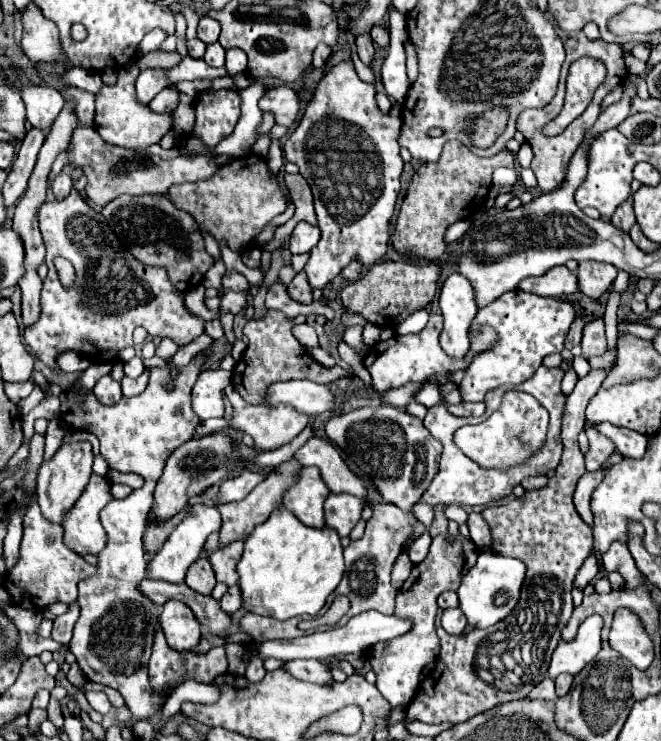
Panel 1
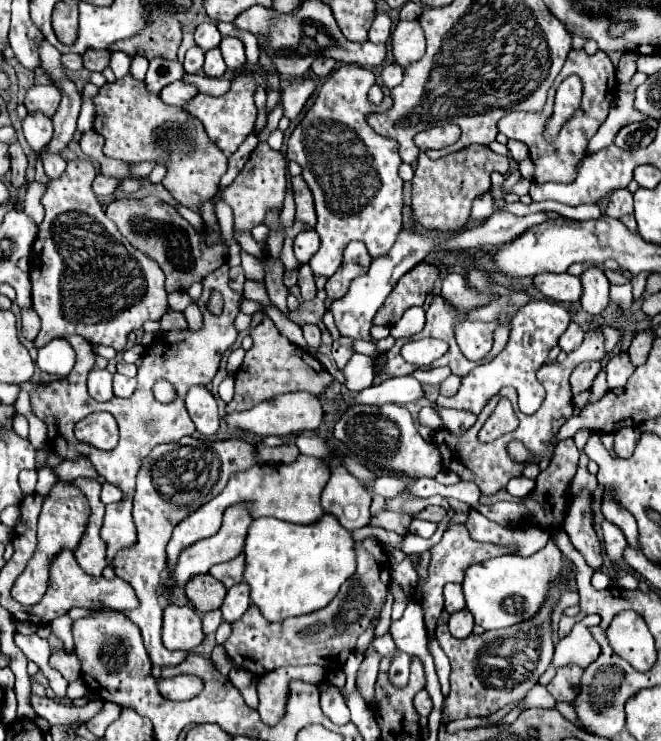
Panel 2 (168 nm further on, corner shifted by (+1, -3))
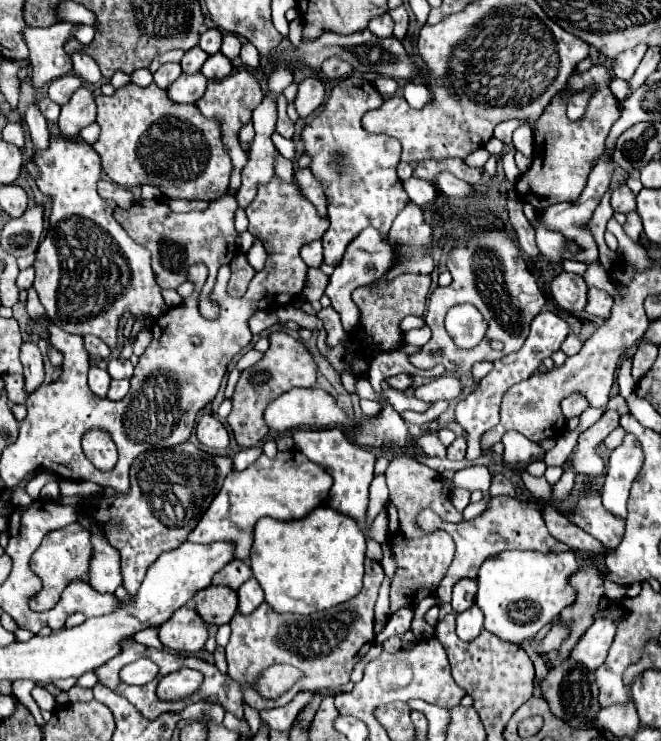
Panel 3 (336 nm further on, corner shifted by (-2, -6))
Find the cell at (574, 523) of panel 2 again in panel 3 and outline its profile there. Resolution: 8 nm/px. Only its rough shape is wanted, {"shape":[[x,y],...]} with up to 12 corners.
{"shape":[[596,561],[572,577],[576,601],[560,613],[570,625],[558,649],[568,659],[604,599]]}

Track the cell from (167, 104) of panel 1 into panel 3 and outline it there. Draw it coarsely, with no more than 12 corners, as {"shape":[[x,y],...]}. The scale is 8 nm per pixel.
{"shape":[[182,73],[168,95],[176,103],[196,103],[206,89],[202,73]]}

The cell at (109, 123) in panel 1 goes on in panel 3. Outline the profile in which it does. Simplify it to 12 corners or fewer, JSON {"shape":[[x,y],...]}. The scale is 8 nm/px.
{"shape":[[154,83],[96,97],[92,147],[122,187],[216,201],[218,119]]}

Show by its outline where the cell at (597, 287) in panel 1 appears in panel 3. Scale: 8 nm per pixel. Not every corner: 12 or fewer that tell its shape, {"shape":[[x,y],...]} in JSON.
{"shape":[[590,287],[588,313],[608,319],[612,297]]}

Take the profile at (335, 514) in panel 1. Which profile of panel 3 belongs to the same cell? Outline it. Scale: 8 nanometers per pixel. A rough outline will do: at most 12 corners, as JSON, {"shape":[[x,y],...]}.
{"shape":[[338,427],[298,429],[296,449],[332,475],[330,507],[366,523],[376,455]]}

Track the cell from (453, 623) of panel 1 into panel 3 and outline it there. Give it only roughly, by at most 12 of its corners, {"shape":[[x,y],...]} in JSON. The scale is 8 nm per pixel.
{"shape":[[478,605],[458,613],[456,633],[472,641],[484,629],[484,615]]}

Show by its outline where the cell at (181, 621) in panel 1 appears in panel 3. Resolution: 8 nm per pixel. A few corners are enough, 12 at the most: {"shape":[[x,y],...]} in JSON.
{"shape":[[192,605],[158,627],[164,647],[200,651],[208,629]]}

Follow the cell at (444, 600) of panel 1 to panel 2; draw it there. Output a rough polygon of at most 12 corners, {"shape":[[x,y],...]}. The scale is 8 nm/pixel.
{"shape":[[461,584],[445,586],[445,610],[465,608]]}

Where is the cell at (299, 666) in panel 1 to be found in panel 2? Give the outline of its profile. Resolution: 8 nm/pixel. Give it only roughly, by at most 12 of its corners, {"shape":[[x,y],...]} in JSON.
{"shape":[[319,682],[321,708],[335,724],[351,718],[341,690]]}

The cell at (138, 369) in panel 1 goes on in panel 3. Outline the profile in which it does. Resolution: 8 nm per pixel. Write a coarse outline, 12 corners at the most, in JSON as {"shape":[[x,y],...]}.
{"shape":[[110,359],[112,379],[130,379],[134,365],[128,359]]}

